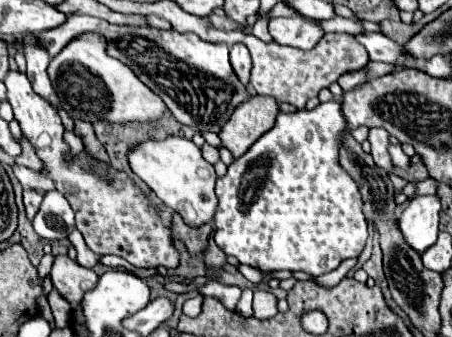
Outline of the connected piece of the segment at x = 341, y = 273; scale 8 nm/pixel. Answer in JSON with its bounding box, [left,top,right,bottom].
[314,259,356,287]

